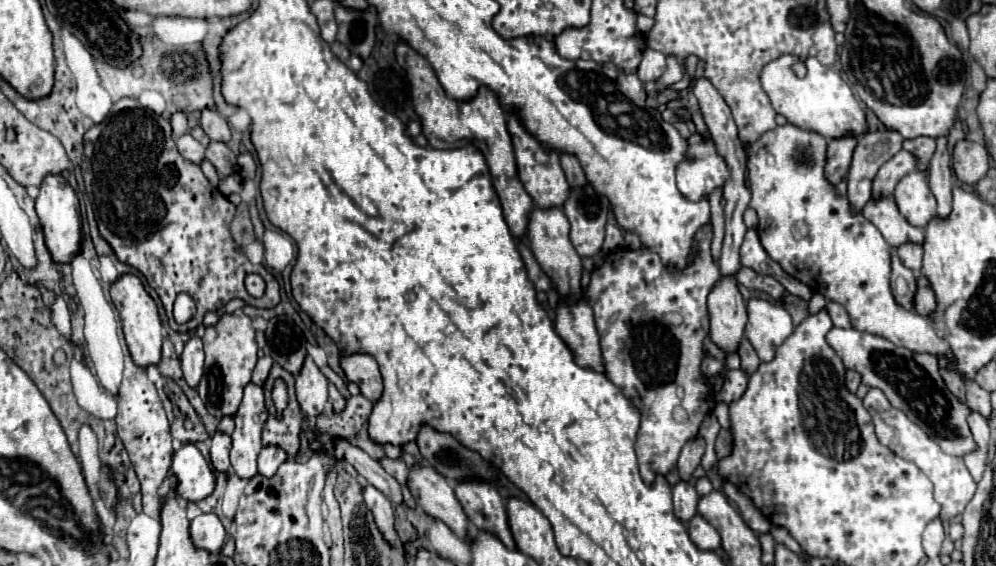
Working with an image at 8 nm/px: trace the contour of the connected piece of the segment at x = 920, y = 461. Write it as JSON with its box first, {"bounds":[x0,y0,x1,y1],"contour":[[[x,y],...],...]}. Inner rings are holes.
{"bounds":[864,388,976,524],"contour":[[[872,388],[864,398],[864,406],[872,414],[878,440],[884,446],[888,446],[894,454],[902,456],[904,460],[914,462],[932,480],[934,498],[940,504],[940,520],[944,524],[948,524],[958,514],[962,514],[966,504],[972,500],[972,496],[976,492],[976,482],[970,476],[964,460],[958,456],[950,456],[950,454],[942,452],[942,448],[938,448],[938,444],[934,444],[934,440],[930,440],[930,436],[926,436],[926,432],[922,432],[922,428],[918,428],[918,424],[914,424],[902,410],[894,408],[890,404],[890,400],[886,400],[886,394],[882,390]]]}

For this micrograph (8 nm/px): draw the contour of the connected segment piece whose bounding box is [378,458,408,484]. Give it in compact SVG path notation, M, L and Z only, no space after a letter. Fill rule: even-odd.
M382 458L378 460L382 464L382 468L392 474L400 484L406 484L406 476L408 476L408 466L402 460L390 460L390 458Z

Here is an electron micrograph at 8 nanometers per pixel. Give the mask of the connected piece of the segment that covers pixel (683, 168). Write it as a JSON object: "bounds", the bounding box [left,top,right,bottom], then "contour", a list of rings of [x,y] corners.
{"bounds":[676,134,730,200],"contour":[[[690,134],[684,160],[676,166],[678,190],[686,200],[708,198],[716,188],[724,188],[730,178],[726,160],[716,152],[714,140],[708,134]]]}

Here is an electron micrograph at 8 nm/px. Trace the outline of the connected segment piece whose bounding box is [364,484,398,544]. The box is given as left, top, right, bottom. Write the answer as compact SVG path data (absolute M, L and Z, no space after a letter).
M368 484L364 488L364 502L372 510L374 520L378 524L380 532L384 534L384 538L394 544L398 540L398 536L394 530L394 508L392 508L388 496L384 492L378 492L378 488L374 488L372 484Z

